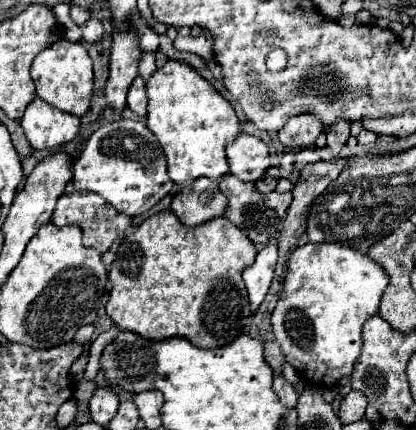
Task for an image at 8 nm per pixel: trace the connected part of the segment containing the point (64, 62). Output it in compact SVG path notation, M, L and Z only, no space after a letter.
M58 39L50 47L46 47L32 63L32 81L36 85L36 95L48 101L52 107L72 113L84 115L92 97L92 59L82 43L70 43L66 39Z

